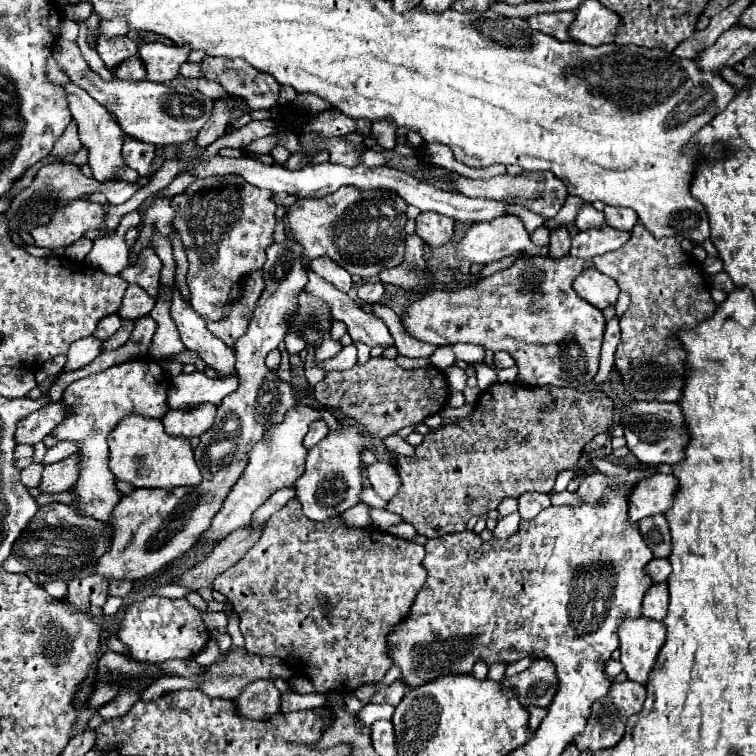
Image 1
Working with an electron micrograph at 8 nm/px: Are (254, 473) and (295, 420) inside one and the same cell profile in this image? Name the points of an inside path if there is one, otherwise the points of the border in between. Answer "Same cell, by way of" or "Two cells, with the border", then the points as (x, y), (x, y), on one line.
Same cell, by way of (262, 474)

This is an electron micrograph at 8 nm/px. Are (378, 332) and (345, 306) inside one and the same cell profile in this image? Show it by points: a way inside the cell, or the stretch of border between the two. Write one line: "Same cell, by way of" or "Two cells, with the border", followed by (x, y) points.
Same cell, by way of (361, 322)

